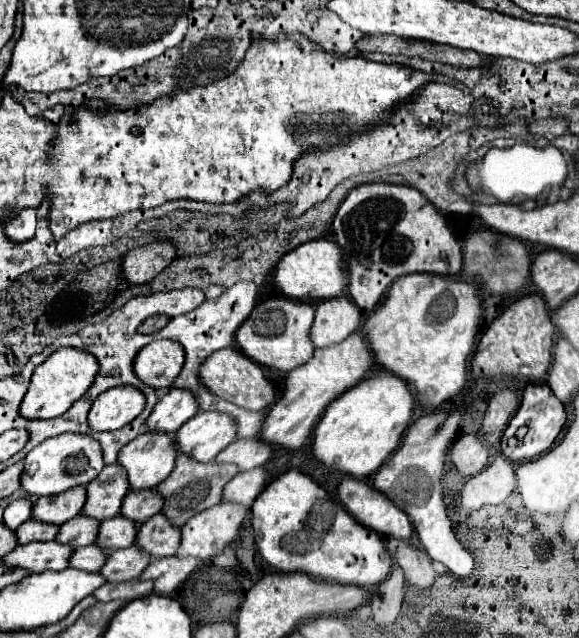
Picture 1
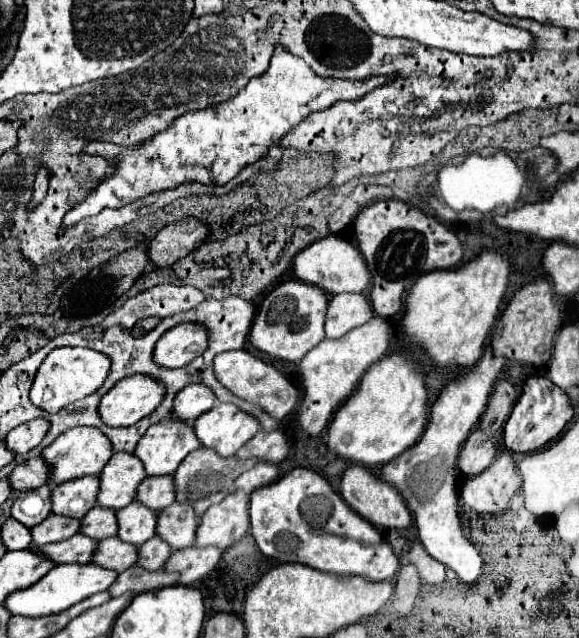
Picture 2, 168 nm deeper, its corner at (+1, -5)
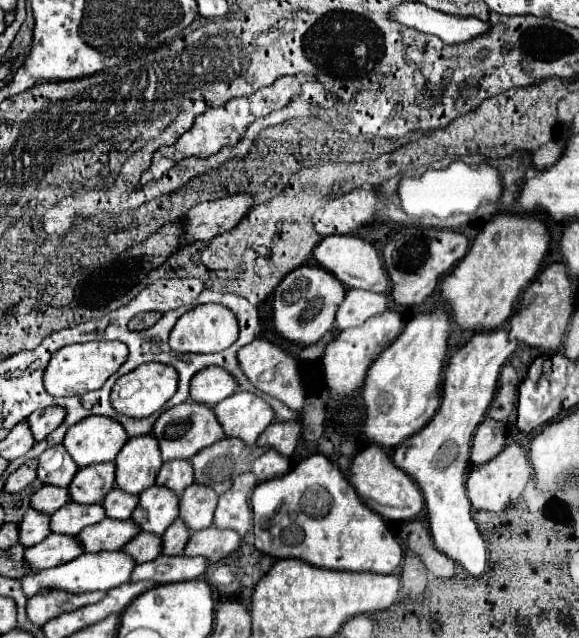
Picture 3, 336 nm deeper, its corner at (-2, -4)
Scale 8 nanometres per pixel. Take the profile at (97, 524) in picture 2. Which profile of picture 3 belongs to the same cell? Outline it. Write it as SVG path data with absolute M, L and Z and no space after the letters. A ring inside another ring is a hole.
M112 488L112 490L108 492L108 496L104 498L102 506L106 508L106 516L118 518L118 520L128 520L130 514L134 512L138 500L140 500L140 498L134 496L134 494L126 494L126 492L122 492L120 488Z

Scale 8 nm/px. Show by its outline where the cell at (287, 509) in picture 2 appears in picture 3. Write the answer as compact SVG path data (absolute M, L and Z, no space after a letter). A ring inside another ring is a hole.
M314 454L304 458L294 470L284 476L260 482L250 498L254 510L254 536L256 550L274 558L298 558L318 568L328 570L350 570L350 572L376 572L390 574L402 562L402 548L394 534L388 530L380 514L364 506L362 498L342 476L338 466L334 466L326 456Z

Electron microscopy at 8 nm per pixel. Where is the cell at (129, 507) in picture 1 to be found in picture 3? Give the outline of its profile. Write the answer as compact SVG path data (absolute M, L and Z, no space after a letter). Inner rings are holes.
M168 460L162 464L162 470L156 478L158 486L166 486L170 490L174 490L176 494L182 494L182 490L186 490L190 484L194 482L194 468L190 464L190 460Z

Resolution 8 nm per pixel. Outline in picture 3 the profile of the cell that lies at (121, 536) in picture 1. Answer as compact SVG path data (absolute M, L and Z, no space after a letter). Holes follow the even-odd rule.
M152 486L140 494L140 502L132 514L134 522L144 530L162 536L164 530L178 518L180 496L166 486Z

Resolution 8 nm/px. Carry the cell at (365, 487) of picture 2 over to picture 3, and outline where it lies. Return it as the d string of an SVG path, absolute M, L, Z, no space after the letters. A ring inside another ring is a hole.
M380 446L364 448L350 466L350 484L358 496L384 520L412 520L424 508L424 498L418 484L398 466L394 466L390 454Z

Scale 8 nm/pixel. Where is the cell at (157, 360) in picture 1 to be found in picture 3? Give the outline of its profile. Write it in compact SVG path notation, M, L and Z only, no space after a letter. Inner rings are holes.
M202 304L180 316L176 322L172 334L170 334L170 346L174 352L192 352L192 354L210 354L210 352L222 352L228 346L232 346L238 340L238 320L232 310L228 310L222 304Z

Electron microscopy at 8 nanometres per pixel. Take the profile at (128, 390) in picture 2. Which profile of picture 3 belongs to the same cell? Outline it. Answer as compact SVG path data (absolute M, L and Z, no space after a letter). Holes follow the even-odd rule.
M150 362L142 364L136 370L124 374L116 386L112 388L112 406L132 418L146 418L154 412L158 412L178 390L178 372L170 364L160 364L160 362Z

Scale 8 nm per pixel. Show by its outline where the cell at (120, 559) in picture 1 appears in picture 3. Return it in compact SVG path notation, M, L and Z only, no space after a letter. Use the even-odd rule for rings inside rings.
M182 518L174 520L168 530L162 534L162 542L164 542L164 554L168 556L176 556L176 554L182 554L184 552L184 546L188 544L192 532L190 528L184 524Z

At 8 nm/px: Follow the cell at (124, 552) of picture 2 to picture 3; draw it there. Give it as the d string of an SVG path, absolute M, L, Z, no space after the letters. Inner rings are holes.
M142 532L124 546L124 552L128 552L138 564L154 560L162 554L162 538L158 534Z

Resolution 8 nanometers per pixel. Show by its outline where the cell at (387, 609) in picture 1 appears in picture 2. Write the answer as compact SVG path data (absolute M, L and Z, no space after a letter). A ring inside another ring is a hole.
M403 565L399 569L397 581L395 581L395 591L391 597L391 605L399 615L405 615L413 609L415 597L419 593L419 575L413 565Z

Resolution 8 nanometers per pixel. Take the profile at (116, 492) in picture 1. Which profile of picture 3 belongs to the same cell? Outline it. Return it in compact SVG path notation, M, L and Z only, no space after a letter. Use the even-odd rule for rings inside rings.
M142 434L130 438L116 456L116 486L128 494L140 494L152 484L162 466L156 436Z

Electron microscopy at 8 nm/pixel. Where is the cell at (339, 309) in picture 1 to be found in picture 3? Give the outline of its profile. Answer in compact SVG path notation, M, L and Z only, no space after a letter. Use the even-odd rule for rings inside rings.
M348 290L346 300L336 312L336 328L346 330L362 326L370 316L388 310L388 296L368 290Z

